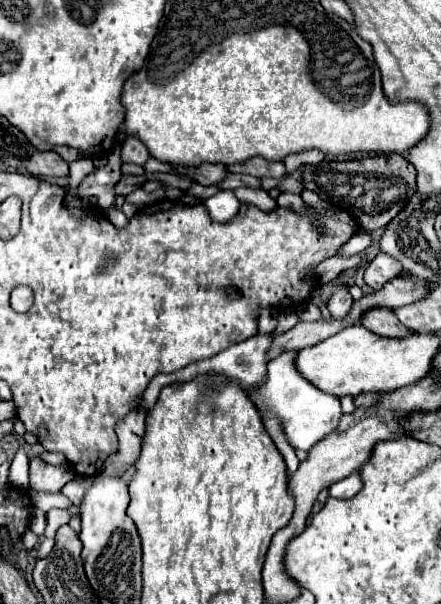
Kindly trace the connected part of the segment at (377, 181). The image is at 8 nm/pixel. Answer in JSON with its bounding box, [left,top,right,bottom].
[301,155,417,231]

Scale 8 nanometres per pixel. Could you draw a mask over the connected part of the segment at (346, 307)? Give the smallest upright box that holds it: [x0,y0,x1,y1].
[329,289,353,319]

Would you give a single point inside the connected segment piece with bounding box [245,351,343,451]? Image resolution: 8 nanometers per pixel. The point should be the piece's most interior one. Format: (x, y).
(307, 415)

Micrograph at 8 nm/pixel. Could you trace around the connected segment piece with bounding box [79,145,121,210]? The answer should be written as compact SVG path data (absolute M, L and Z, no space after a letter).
M113 147L111 149L111 157L109 163L101 169L95 169L93 173L89 173L81 187L79 187L79 195L81 197L97 197L97 205L108 210L109 207L115 205L115 183L119 183L121 179L121 147Z

